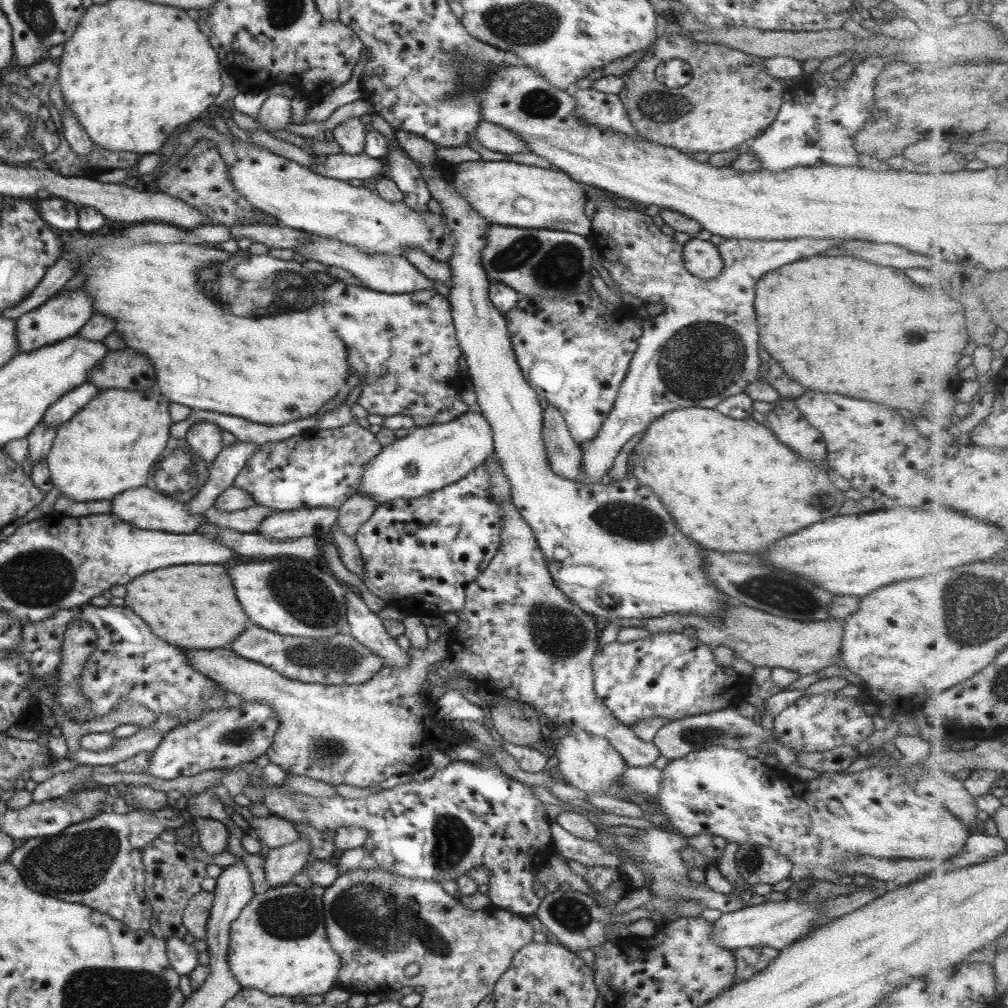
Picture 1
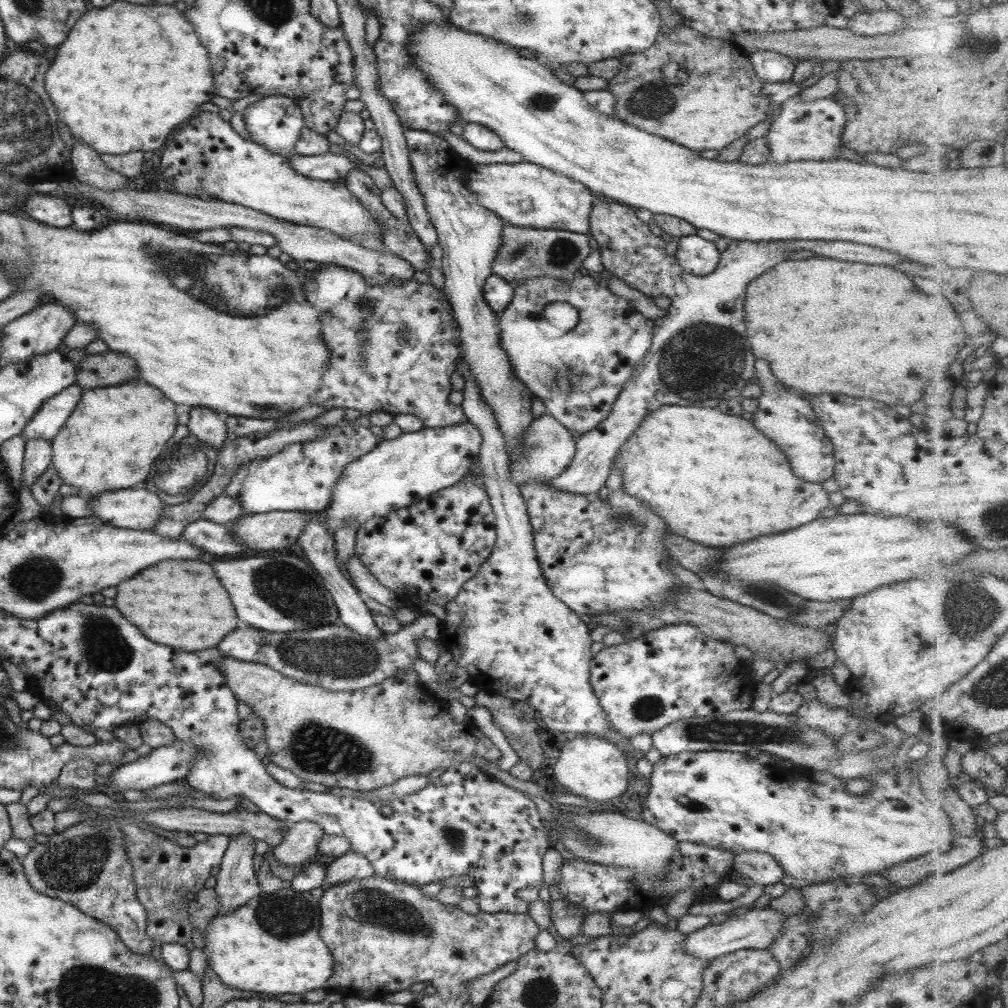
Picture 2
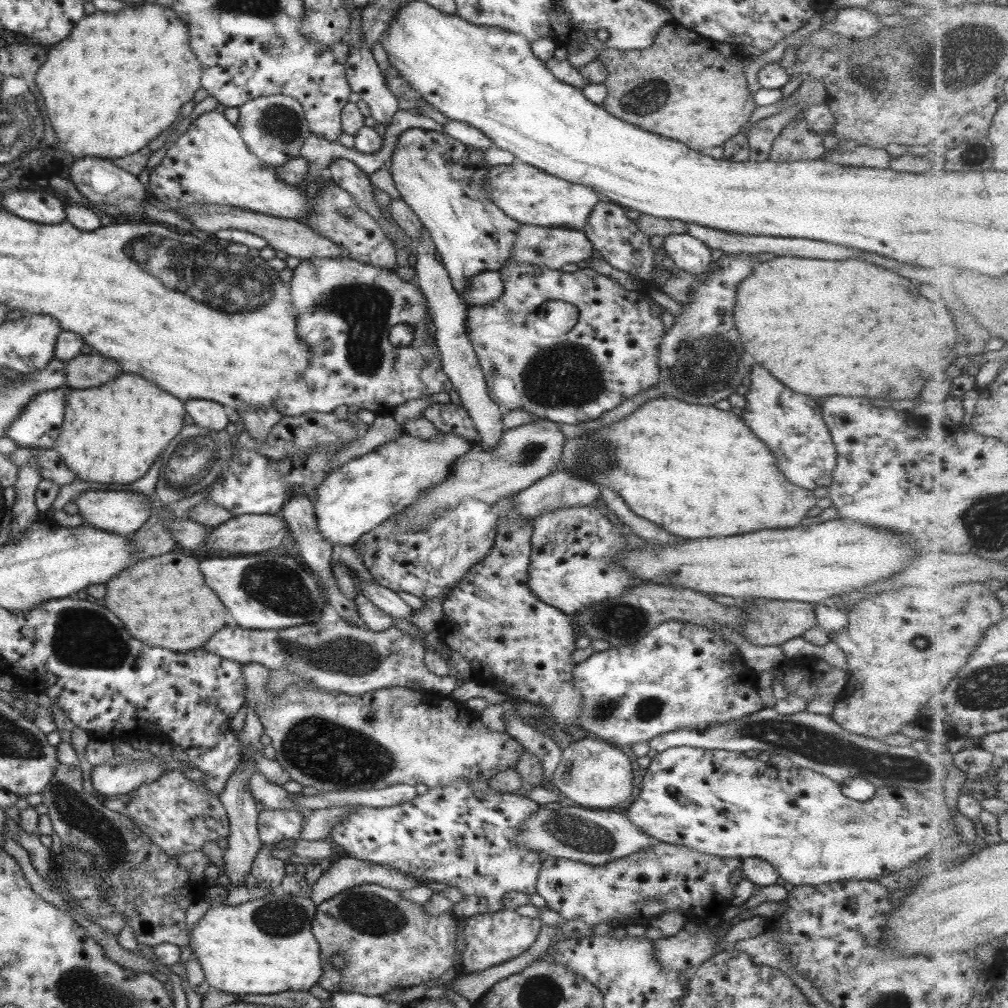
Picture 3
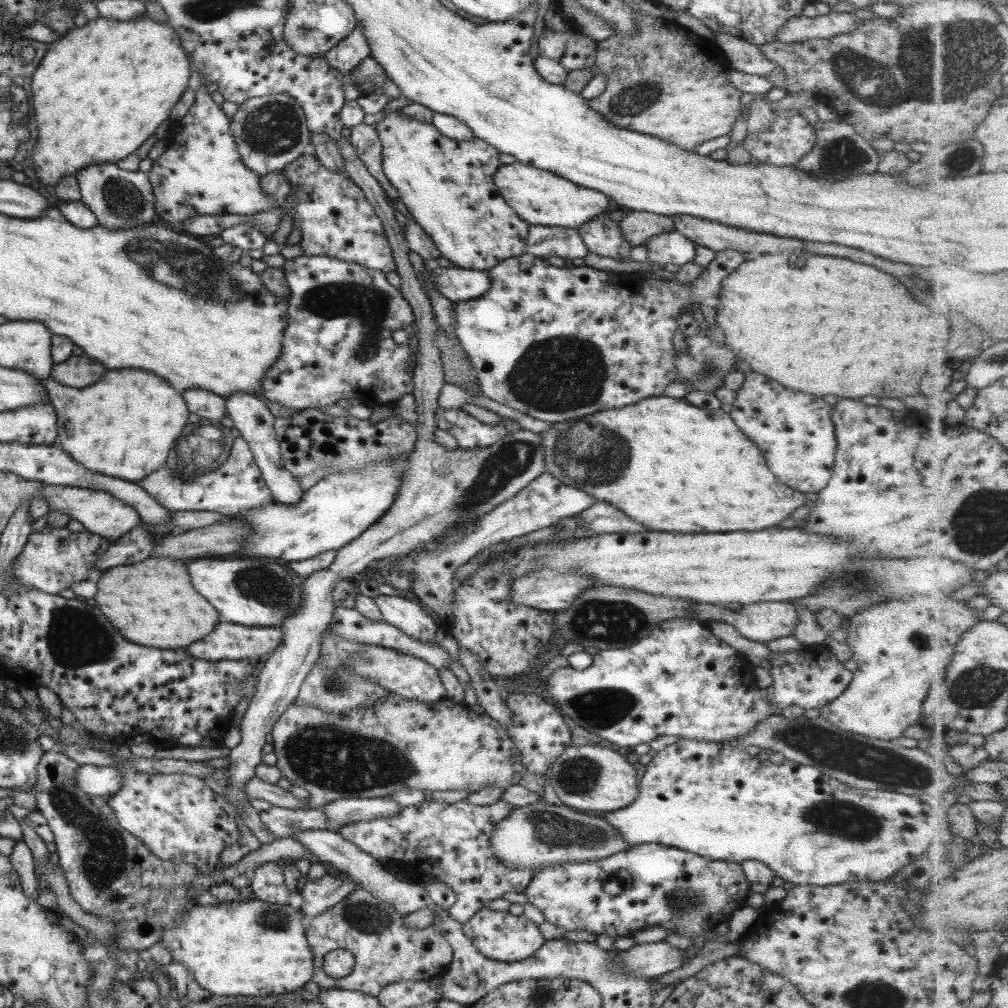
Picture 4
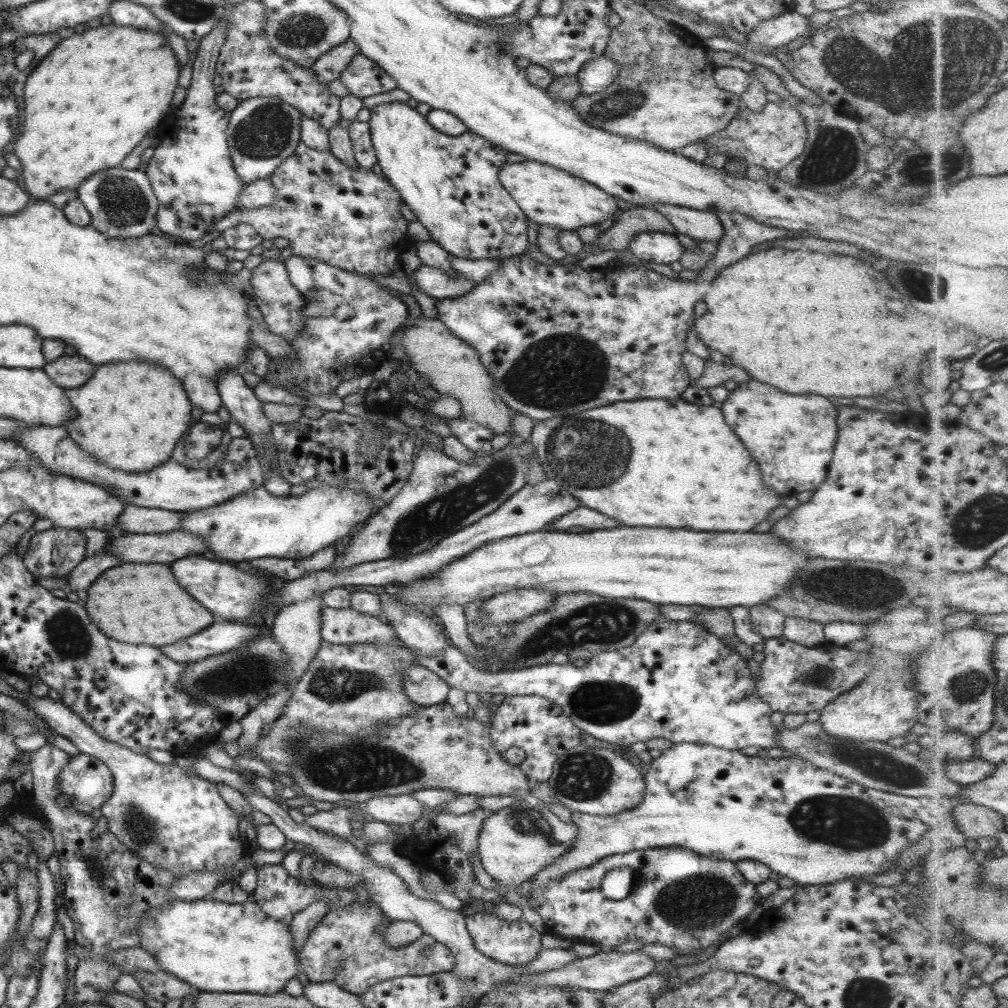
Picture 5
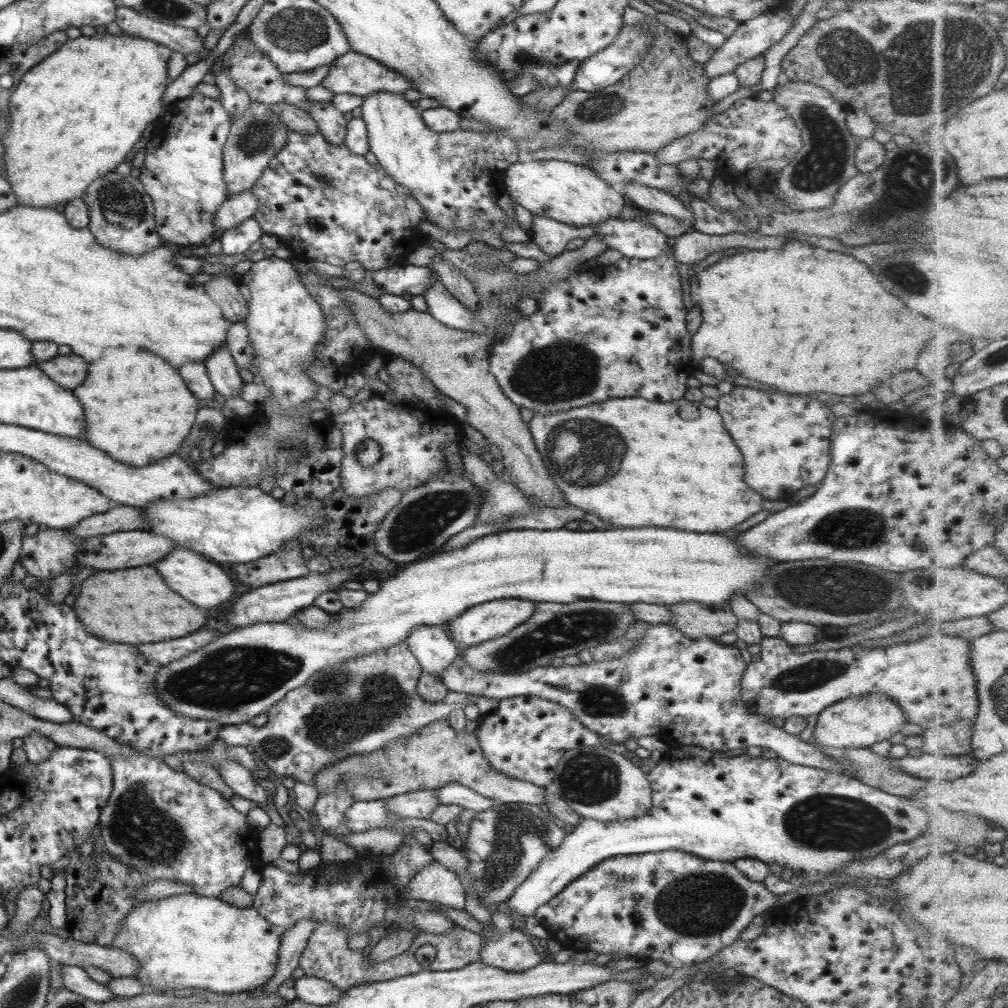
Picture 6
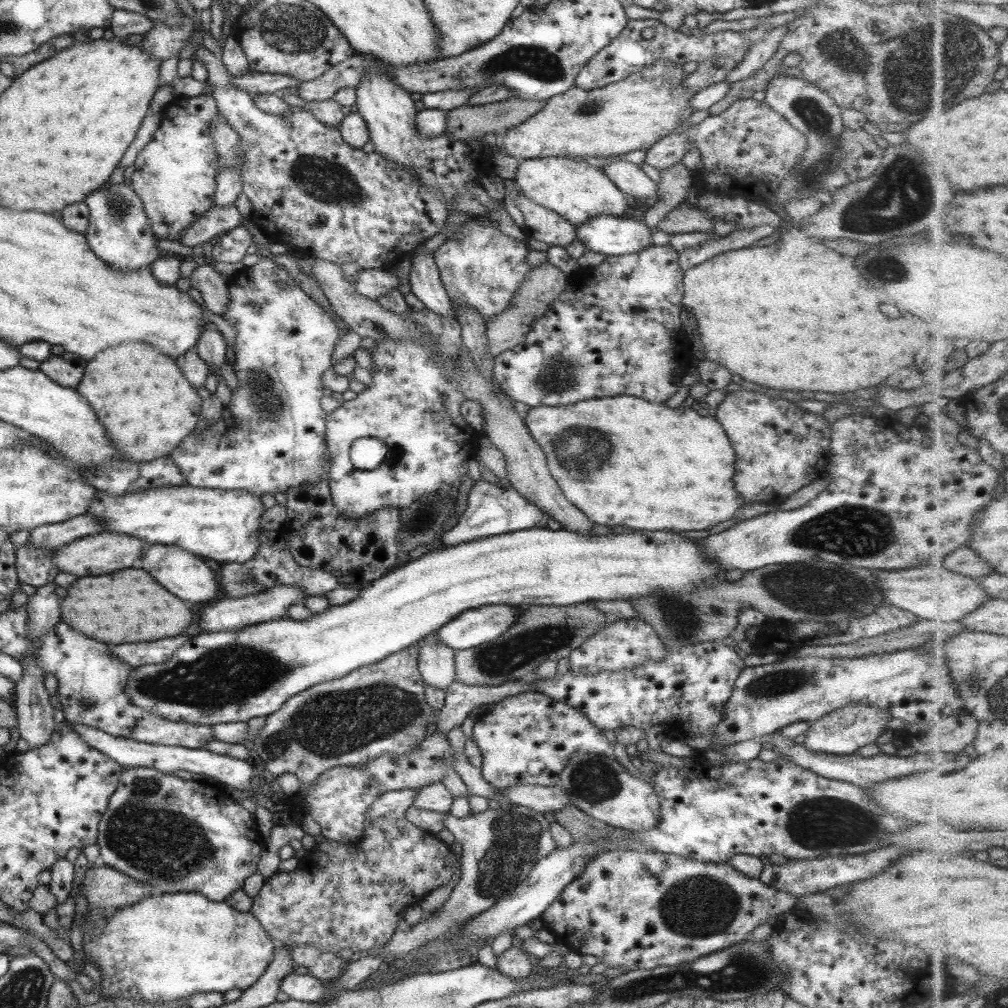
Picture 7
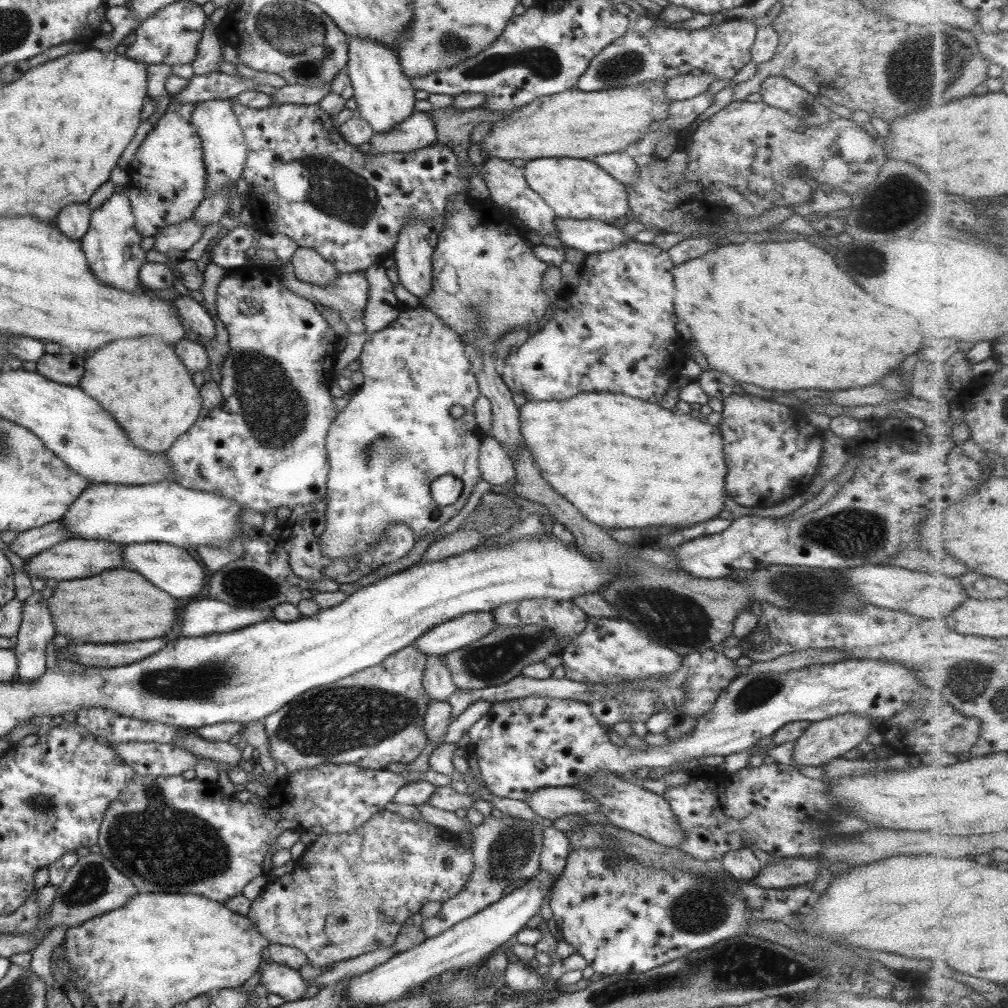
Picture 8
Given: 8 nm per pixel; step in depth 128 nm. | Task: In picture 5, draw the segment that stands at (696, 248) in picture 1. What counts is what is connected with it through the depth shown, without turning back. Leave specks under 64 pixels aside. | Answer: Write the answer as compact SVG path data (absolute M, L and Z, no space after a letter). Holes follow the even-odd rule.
M638 232L629 239L626 249L639 260L670 265L679 260L683 247L673 234Z

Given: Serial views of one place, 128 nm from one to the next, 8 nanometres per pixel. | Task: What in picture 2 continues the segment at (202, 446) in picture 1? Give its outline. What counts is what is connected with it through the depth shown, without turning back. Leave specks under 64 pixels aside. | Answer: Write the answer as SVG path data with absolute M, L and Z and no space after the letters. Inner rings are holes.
M190 407L186 433L193 434L197 440L207 442L219 450L226 439L226 424L219 418L218 412L207 407Z

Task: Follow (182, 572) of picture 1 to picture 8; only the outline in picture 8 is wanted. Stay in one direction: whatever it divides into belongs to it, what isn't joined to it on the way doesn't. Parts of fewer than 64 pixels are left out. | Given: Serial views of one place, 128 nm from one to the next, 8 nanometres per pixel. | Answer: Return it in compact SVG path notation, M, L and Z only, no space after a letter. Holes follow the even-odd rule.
M117 568L91 578L57 581L56 584L52 588L51 598L46 600L53 630L55 634L69 636L77 644L117 644L127 640L149 640L155 636L163 636L177 618L173 598L143 580L137 572Z

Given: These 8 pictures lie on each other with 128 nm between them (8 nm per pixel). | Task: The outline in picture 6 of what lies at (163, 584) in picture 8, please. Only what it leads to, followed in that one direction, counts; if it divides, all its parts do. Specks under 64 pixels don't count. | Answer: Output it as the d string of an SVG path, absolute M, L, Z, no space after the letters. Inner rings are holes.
M175 547L170 550L171 554L167 554L161 560L157 560L153 564L153 568L159 572L159 576L163 578L163 582L179 596L183 596L185 600L189 600L191 604L195 604L197 608L221 608L221 606L229 606L231 600L237 597L235 586L229 576L215 564L204 559L195 551L187 550L181 547Z

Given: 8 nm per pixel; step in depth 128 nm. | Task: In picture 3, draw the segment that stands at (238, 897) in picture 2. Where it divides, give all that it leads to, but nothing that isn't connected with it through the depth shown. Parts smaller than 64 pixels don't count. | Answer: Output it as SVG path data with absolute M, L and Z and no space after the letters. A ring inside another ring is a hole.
M250 745L245 747L242 759L238 759L236 766L237 768L235 768L233 776L229 776L229 779L226 780L221 792L218 794L219 802L224 806L230 830L226 837L227 849L225 849L222 858L225 863L226 876L229 877L231 882L230 886L233 886L235 889L245 884L243 876L250 872L252 860L262 846L256 827L258 812L255 809L254 798L248 789L249 775L256 770L253 760L253 750L251 750Z

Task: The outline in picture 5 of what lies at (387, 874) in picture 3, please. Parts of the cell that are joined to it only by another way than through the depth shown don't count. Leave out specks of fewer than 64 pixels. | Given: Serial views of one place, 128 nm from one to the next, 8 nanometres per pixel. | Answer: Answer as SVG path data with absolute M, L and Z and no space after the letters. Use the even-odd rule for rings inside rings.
M318 898L301 912L296 912L293 916L286 919L294 954L300 952L304 941L308 939L308 933L312 931L312 928L324 917L327 911L326 904Z

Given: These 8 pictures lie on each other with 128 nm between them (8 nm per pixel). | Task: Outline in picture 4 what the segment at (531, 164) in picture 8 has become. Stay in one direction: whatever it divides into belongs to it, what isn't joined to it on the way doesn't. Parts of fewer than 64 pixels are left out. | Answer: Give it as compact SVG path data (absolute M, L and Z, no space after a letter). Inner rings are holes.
M517 161L501 164L494 174L494 183L504 203L528 225L576 229L597 215L609 212L607 204L610 198L603 193L580 187L551 171L539 170Z

